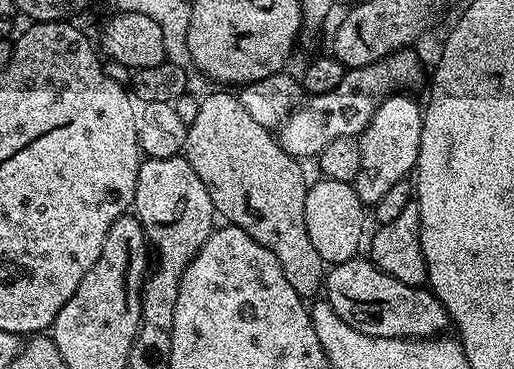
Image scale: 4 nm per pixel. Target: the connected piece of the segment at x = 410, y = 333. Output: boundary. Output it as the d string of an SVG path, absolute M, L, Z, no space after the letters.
M354 257L342 263L332 264L325 273L323 299L335 309L335 313L343 321L354 325L363 325L364 330L374 335L388 335L390 332L398 339L427 339L441 333L447 327L445 307L433 296L432 291L424 286L412 287L403 285L403 281L395 281L387 273L383 273L376 265L365 257Z

